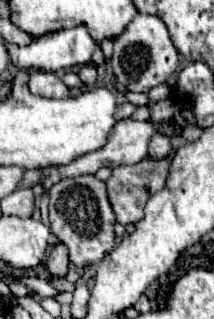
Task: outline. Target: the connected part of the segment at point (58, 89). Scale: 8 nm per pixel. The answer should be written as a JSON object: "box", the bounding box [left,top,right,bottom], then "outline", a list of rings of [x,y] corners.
{"box":[29,71,69,99],"outline":[[[33,71],[31,73],[29,89],[41,97],[55,97],[55,99],[67,99],[69,97],[69,87],[55,73],[45,73],[45,71]]]}

